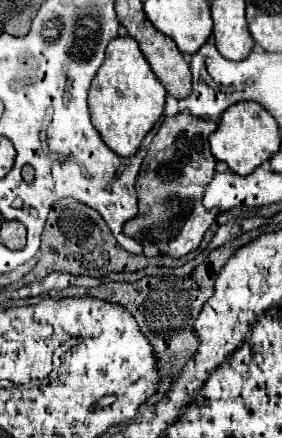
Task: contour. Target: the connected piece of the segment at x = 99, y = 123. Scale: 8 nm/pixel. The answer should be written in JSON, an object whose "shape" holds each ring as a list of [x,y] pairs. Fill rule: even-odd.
{"shape":[[[130,36],[114,38],[106,48],[104,66],[100,66],[96,72],[88,96],[92,126],[102,136],[104,144],[118,156],[134,156],[146,134],[158,122],[162,122],[164,104],[166,90],[154,78],[146,58],[138,48],[138,42]]]}

